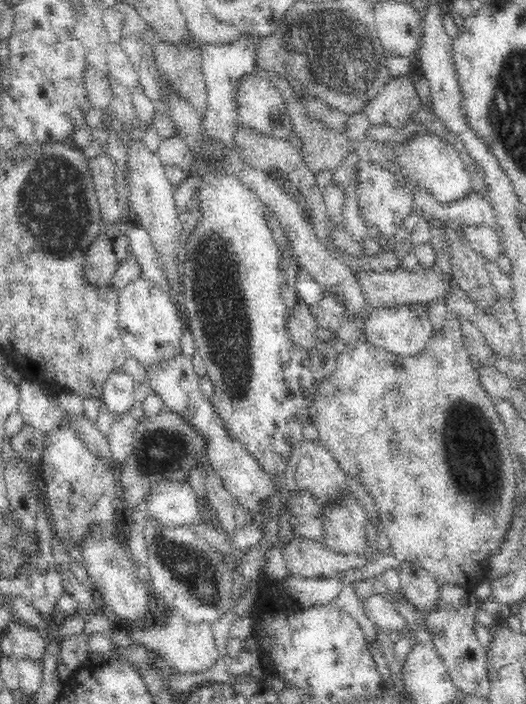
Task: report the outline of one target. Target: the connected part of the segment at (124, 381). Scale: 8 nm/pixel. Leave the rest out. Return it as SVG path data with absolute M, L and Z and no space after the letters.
M121 369L113 373L103 386L99 398L106 404L113 421L130 412L130 408L134 406L132 392L134 392L136 383Z

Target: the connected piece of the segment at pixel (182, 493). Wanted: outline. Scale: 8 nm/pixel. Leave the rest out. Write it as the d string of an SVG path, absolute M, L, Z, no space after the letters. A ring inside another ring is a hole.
M164 481L153 486L144 502L147 515L171 526L199 524L198 496L188 482Z

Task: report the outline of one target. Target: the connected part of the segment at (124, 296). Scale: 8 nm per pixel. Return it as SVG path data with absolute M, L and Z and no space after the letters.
M140 276L119 292L119 308L117 311L118 327L127 354L144 368L163 359L169 360L174 354L181 352L180 334L182 323L175 305L163 294L156 282Z

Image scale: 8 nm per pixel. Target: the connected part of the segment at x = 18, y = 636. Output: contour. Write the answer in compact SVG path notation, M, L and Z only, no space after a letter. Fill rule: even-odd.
M14 620L9 623L8 627L13 645L12 654L17 657L24 656L26 659L41 664L48 646L40 629L32 628L26 624L22 625Z

